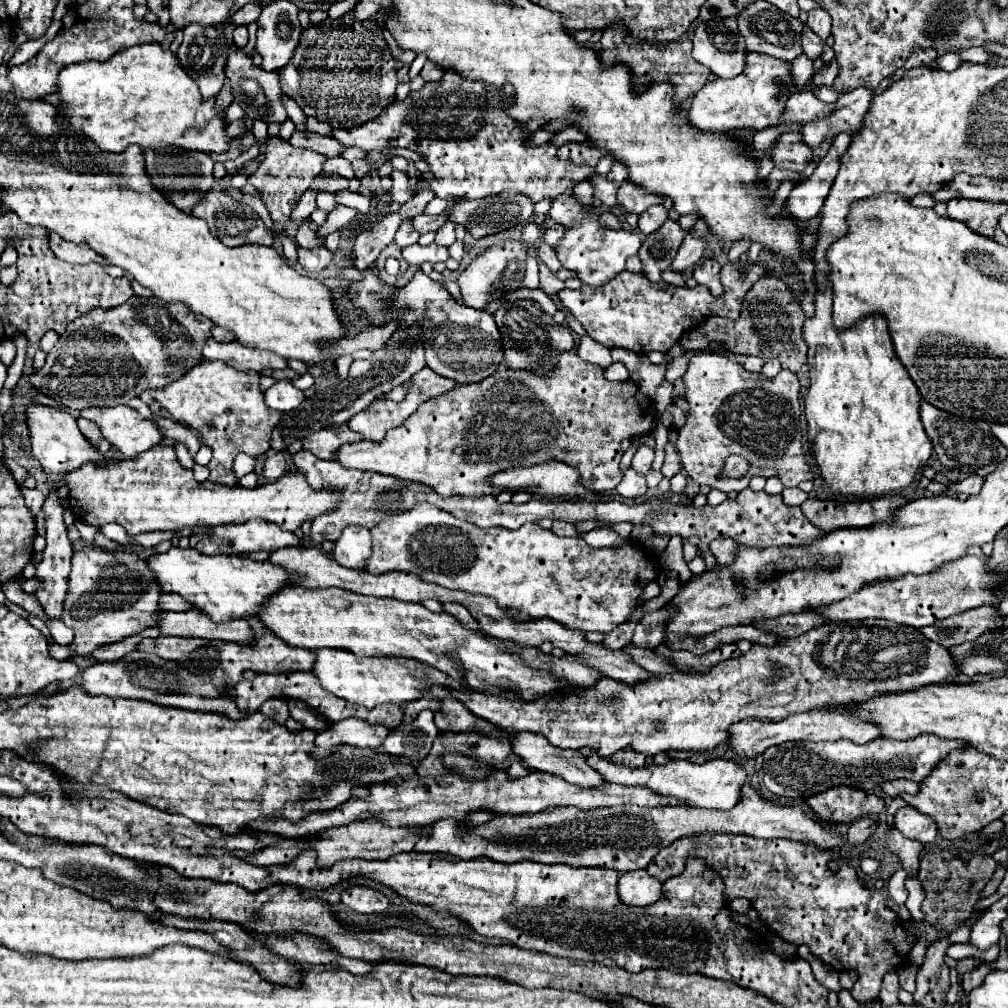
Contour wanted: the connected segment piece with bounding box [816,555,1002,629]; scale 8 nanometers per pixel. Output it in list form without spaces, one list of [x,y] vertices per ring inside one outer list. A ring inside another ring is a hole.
[[[966,555],[958,561],[946,563],[932,575],[904,575],[900,579],[884,579],[870,583],[860,589],[858,595],[850,595],[838,603],[824,605],[816,609],[830,623],[832,621],[858,621],[858,619],[888,619],[900,625],[924,627],[936,619],[946,619],[958,613],[964,613],[974,607],[992,605],[998,597],[992,591],[1002,583],[1002,577],[986,569],[986,561],[980,561],[974,555]]]

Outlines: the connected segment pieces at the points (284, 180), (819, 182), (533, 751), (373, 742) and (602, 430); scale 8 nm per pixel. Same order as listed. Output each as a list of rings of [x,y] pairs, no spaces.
[[[250,175],[250,183],[260,191],[258,197],[264,201],[274,223],[284,229],[290,225],[292,201],[300,199],[302,191],[296,189],[298,177],[294,175]]]
[[[838,135],[838,139],[834,139],[834,143],[830,145],[828,153],[820,159],[816,171],[808,179],[804,179],[804,183],[792,189],[786,201],[786,211],[790,217],[808,221],[820,213],[822,203],[826,201],[826,195],[830,193],[830,187],[838,173],[840,157],[844,155],[844,149],[848,149],[850,141],[852,135]]]
[[[516,733],[512,751],[530,769],[558,775],[578,787],[600,787],[606,781],[584,761],[580,751],[554,747],[538,733]]]
[[[352,717],[338,721],[330,725],[330,729],[318,733],[316,745],[322,749],[332,749],[340,743],[348,743],[354,747],[378,749],[388,734],[389,729],[382,725],[368,725]]]
[[[574,351],[562,353],[556,369],[548,375],[532,371],[508,371],[502,369],[474,385],[454,387],[448,393],[438,395],[418,407],[400,427],[394,427],[378,443],[358,441],[346,443],[336,451],[336,461],[346,469],[376,471],[382,475],[394,475],[408,481],[418,481],[432,487],[442,497],[454,495],[498,495],[500,489],[490,487],[486,477],[494,471],[510,467],[530,467],[548,459],[558,459],[578,467],[582,485],[596,493],[610,493],[620,477],[622,439],[646,435],[655,425],[653,400],[648,401],[634,381],[614,383],[604,379],[602,367],[582,361]]]

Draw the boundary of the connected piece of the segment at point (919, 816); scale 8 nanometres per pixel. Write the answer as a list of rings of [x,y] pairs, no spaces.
[[[904,807],[904,809],[900,809],[900,811],[896,813],[896,817],[894,817],[894,827],[896,827],[904,837],[916,839],[916,841],[920,841],[920,843],[932,843],[932,841],[936,839],[936,833],[938,833],[936,823],[934,823],[928,815],[916,811],[914,807]]]

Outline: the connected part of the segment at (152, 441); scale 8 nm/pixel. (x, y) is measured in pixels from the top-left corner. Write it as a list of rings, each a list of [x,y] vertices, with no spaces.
[[[128,405],[118,407],[86,407],[80,417],[94,421],[102,435],[128,459],[158,445],[162,435],[154,421],[142,419],[138,411]]]

